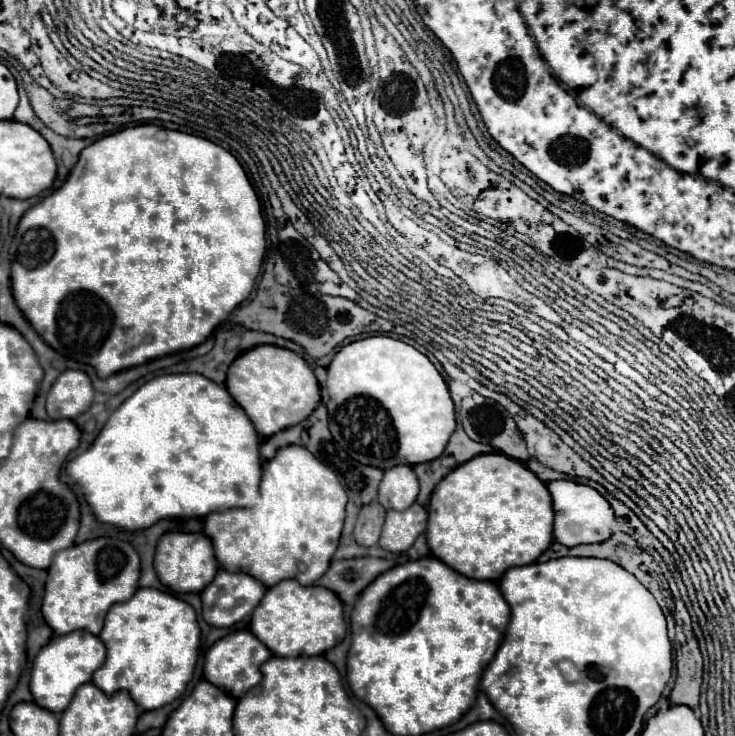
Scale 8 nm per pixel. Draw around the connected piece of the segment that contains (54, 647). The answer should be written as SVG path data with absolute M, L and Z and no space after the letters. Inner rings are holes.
M75 631L63 637L55 637L41 649L41 653L33 661L31 683L29 683L33 701L43 709L49 709L51 713L65 711L69 701L73 699L75 689L83 683L89 683L93 673L103 665L103 661L105 661L105 645L101 645L99 637L85 631Z

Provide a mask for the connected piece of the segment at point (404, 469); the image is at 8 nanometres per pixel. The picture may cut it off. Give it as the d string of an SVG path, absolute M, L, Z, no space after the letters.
M395 465L393 469L387 469L383 475L383 481L379 485L379 497L377 501L389 511L405 511L409 505L415 503L419 493L419 481L413 473L411 465Z

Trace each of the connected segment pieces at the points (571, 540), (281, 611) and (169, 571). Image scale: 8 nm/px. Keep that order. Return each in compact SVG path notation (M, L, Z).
M551 481L547 485L553 497L555 511L555 539L565 547L575 547L583 543L601 543L611 537L611 527L615 523L615 515L611 505L589 485L581 485L575 481Z
M293 579L267 589L261 605L251 615L251 633L267 645L275 657L313 657L333 649L347 633L343 621L343 603L325 587L303 587Z
M165 533L155 551L155 571L159 581L173 589L175 593L201 593L209 581L213 581L219 565L213 557L213 547L209 545L209 537L203 533Z

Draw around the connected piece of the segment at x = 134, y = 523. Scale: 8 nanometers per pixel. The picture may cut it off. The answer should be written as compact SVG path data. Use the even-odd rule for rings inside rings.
M199 373L161 375L141 385L123 401L103 425L93 445L67 463L67 477L81 487L81 493L99 523L139 531L161 519L207 517L213 511L255 507L261 483L261 437L245 411L233 401L225 385Z

